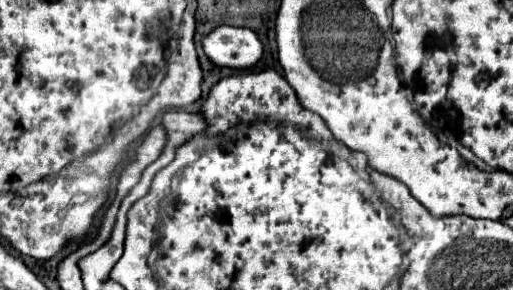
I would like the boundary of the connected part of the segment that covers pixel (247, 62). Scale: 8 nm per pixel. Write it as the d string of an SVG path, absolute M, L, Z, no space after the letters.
M219 26L203 38L203 50L215 66L249 70L263 58L263 44L249 28Z

